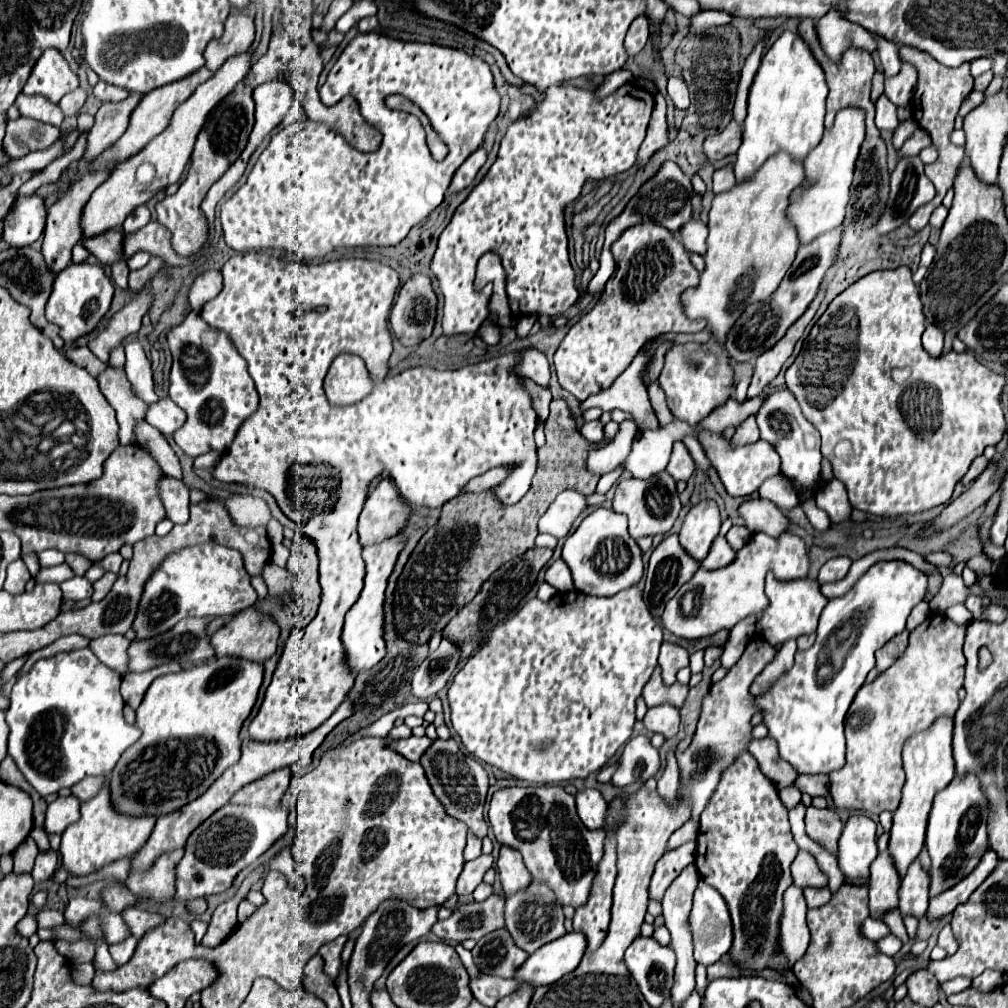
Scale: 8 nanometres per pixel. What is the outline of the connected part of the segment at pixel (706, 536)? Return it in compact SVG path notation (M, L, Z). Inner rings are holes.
M704 499L688 511L680 529L680 543L696 561L702 561L708 555L708 549L720 531L720 523L718 505L712 499Z

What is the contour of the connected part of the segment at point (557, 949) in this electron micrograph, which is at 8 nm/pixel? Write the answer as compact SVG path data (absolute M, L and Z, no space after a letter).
M572 931L572 933L566 933L560 939L554 939L552 943L548 943L544 947L540 947L538 951L534 951L524 961L524 965L518 967L516 977L520 981L528 983L528 985L534 985L534 987L538 987L538 985L552 985L558 979L562 979L564 975L568 975L570 971L574 971L578 967L580 959L582 959L582 955L584 955L584 935L576 935L576 931Z

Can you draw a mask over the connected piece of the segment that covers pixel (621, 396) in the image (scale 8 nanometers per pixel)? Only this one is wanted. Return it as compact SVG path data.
M703 329L702 331L695 334L686 334L686 333L664 333L664 335L658 335L658 337L654 337L654 339L650 339L650 341L646 341L646 345L638 351L638 355L634 357L634 361L630 363L630 367L614 381L614 385L608 389L608 391L602 391L602 393L598 393L598 395L594 395L594 397L590 397L590 399L586 399L586 401L582 401L580 403L580 407L582 409L590 409L590 407L600 407L602 411L612 411L612 409L622 409L622 411L626 411L626 413L630 413L636 421L638 421L638 427L640 429L660 429L660 425L658 425L658 419L656 419L656 415L654 415L654 409L652 409L652 405L650 405L650 399L648 399L648 389L642 385L642 369L646 367L646 361L654 355L654 351L656 351L656 347L658 345L662 345L662 343L686 343L689 341L697 342L697 343L706 343L712 337L710 331L708 329Z

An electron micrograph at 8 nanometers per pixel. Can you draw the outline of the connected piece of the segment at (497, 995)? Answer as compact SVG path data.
M482 975L480 979L472 979L470 987L474 997L488 1007L494 1007L494 1003L498 1003L502 997L514 993L520 989L520 981L518 979L502 979L502 977L492 977L492 975Z

